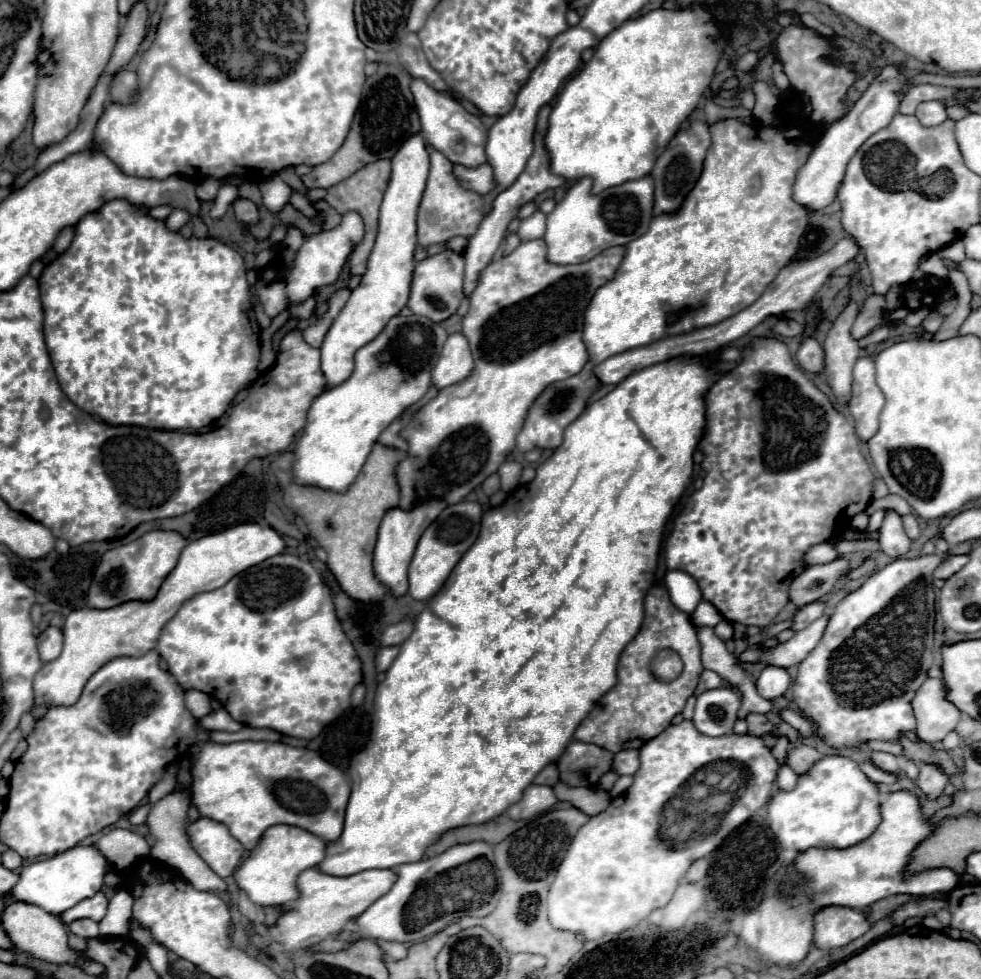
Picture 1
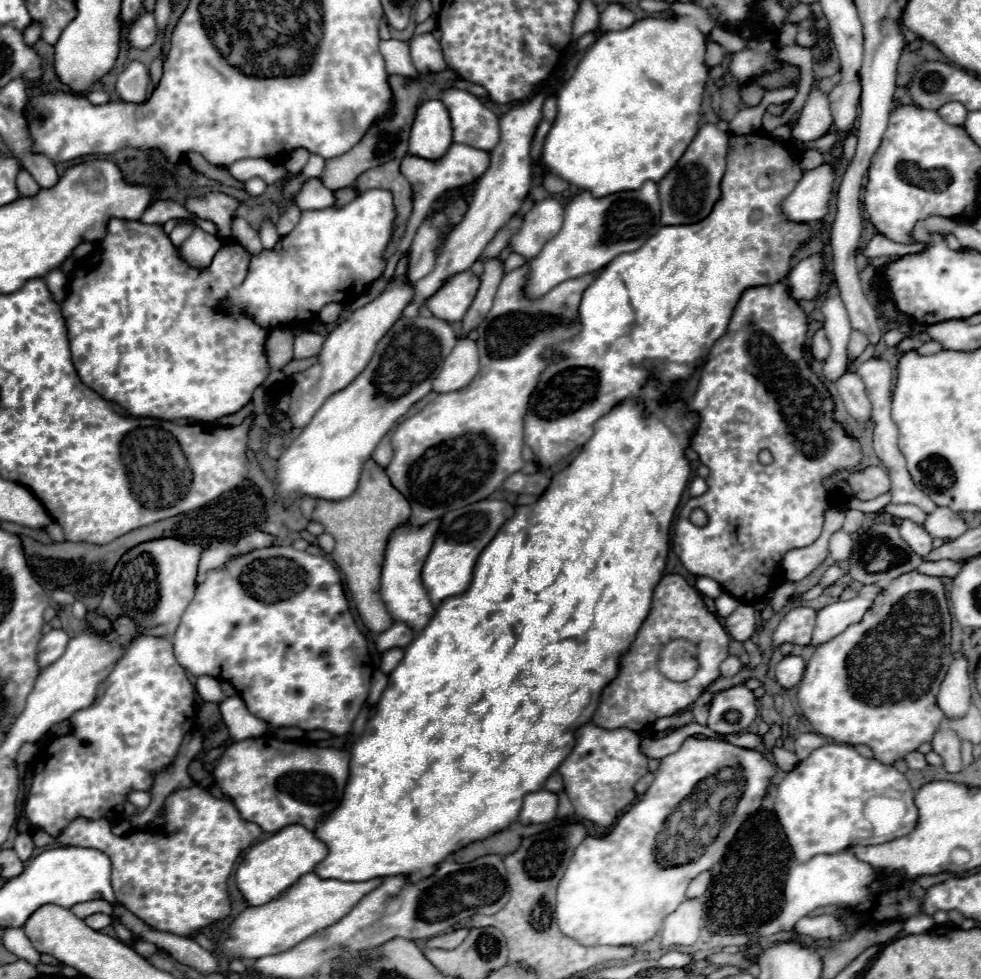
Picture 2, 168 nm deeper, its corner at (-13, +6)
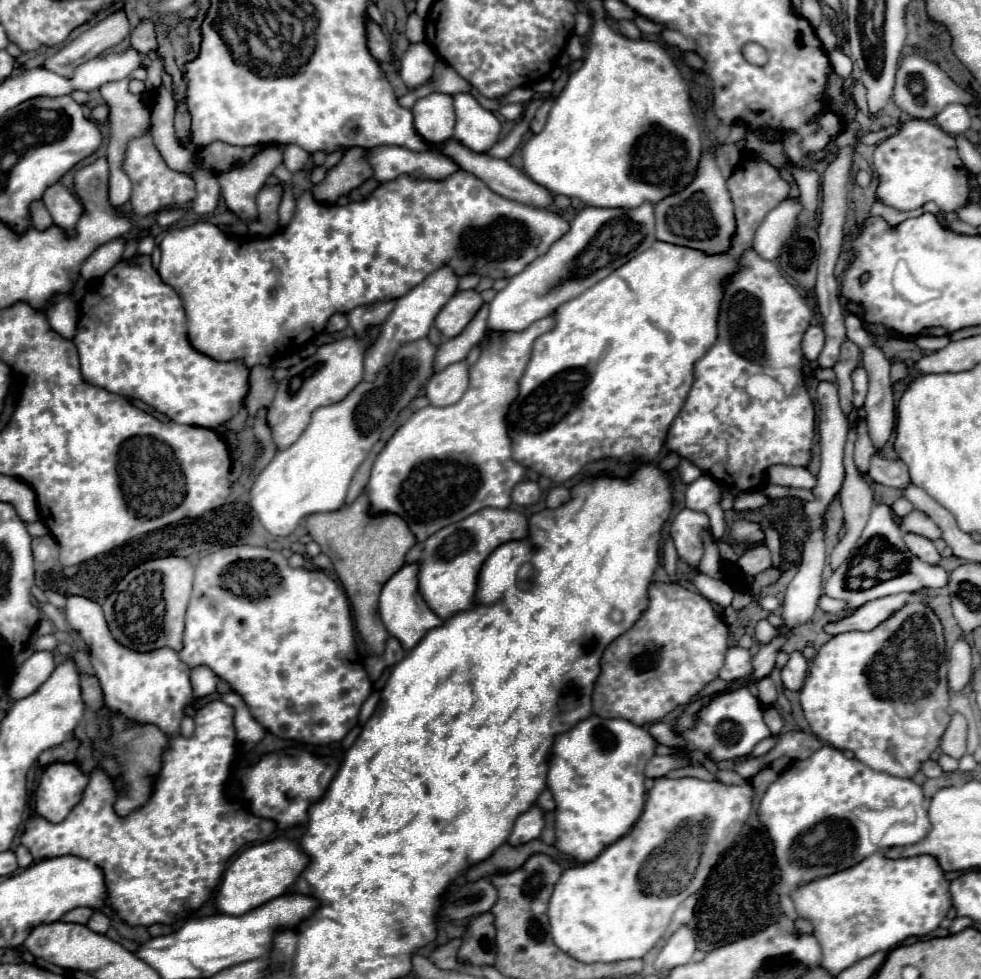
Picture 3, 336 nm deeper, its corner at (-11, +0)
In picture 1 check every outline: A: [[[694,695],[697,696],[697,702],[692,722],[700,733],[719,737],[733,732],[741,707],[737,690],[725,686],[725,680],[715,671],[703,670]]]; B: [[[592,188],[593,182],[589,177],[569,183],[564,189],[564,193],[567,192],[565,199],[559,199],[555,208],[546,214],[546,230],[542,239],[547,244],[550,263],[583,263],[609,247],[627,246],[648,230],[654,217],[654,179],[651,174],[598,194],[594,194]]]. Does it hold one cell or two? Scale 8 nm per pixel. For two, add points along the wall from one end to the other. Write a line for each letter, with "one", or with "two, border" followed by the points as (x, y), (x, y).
A: two, border (724, 685), (705, 690), (697, 696)
B: one

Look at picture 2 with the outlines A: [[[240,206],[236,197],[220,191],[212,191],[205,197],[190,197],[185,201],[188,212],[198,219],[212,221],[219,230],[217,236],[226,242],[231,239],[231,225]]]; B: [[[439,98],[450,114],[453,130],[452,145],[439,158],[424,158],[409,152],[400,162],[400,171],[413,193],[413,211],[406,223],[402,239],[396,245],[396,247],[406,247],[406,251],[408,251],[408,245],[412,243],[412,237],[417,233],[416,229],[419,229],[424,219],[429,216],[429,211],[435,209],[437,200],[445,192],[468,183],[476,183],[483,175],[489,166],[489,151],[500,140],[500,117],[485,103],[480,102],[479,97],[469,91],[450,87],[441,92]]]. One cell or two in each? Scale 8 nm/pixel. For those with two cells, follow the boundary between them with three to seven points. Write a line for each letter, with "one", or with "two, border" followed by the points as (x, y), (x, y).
A: one
B: two, border (453, 142), (468, 144), (488, 152)

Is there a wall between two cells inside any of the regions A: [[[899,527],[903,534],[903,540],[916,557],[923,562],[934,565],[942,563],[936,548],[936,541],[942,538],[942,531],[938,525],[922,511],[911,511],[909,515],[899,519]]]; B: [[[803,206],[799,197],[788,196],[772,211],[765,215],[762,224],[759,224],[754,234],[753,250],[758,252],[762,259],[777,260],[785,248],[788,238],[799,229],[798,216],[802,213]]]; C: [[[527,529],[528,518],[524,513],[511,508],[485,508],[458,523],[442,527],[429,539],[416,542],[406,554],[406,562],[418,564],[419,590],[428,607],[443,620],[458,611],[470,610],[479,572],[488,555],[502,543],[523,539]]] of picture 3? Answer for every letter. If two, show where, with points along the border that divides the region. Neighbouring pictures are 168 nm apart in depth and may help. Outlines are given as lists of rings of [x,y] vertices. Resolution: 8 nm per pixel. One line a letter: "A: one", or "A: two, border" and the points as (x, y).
A: two, border (902, 533), (910, 531), (915, 534), (921, 534), (934, 542)
B: one
C: one

